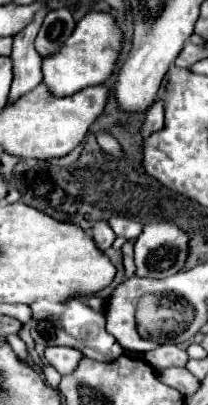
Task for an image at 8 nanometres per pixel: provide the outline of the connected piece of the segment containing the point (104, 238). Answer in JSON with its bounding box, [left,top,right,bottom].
[91,221,115,251]

